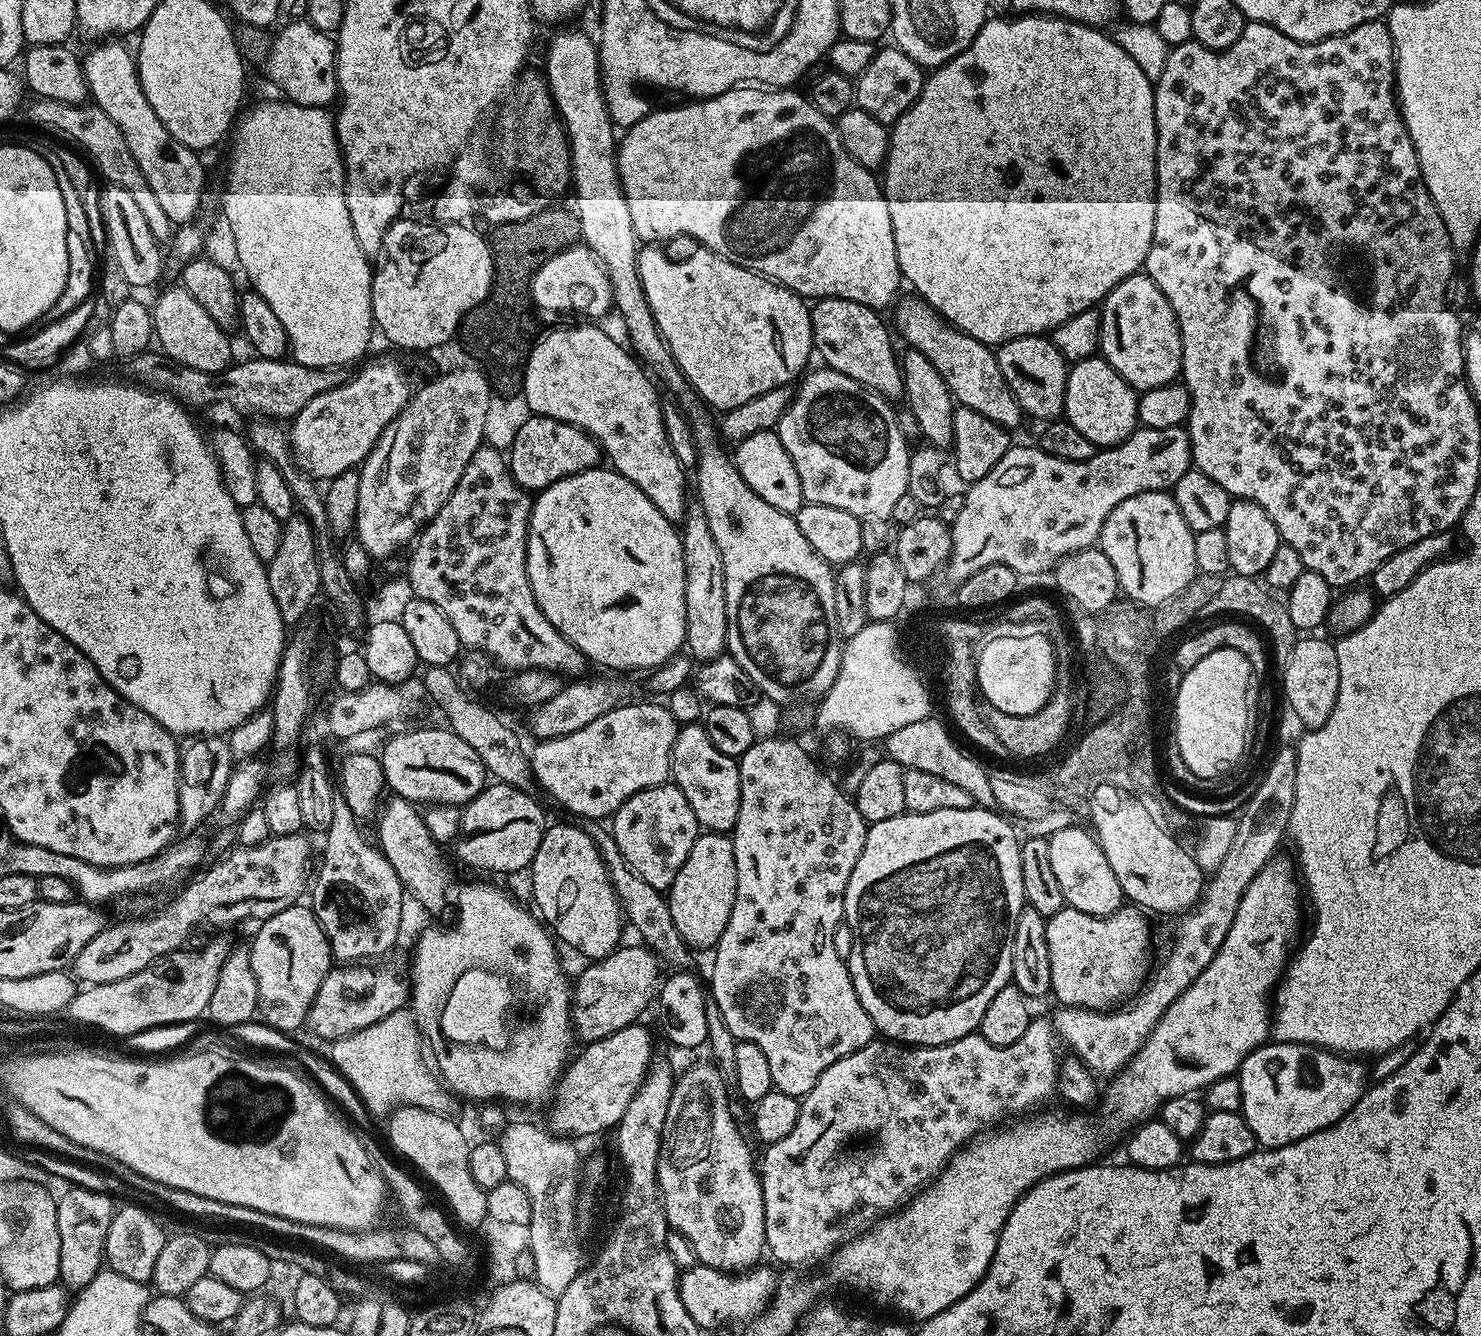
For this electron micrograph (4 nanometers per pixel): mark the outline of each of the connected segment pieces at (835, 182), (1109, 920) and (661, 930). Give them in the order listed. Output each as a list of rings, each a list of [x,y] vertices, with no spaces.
[[[737,86],[717,96],[684,102],[681,108],[664,108],[661,112],[649,111],[635,126],[623,133],[616,154],[616,168],[620,171],[620,184],[630,206],[630,218],[634,222],[637,241],[664,242],[675,236],[689,236],[697,240],[709,253],[721,256],[732,264],[767,276],[795,292],[801,298],[837,296],[850,302],[865,304],[868,308],[884,310],[897,299],[901,291],[902,277],[898,266],[898,254],[894,246],[894,230],[890,222],[890,206],[884,196],[881,181],[876,180],[869,169],[862,167],[842,146],[836,125],[812,105],[807,95],[799,96],[793,90],[769,90],[764,86]]]
[[[1135,906],[1121,907],[1109,916],[1082,914],[1082,910],[1063,907],[1046,920],[1046,946],[1050,954],[1051,995],[1057,996],[1065,1008],[1089,1008],[1106,1012],[1133,999],[1143,989],[1150,975],[1148,951],[1152,948],[1152,932],[1148,929],[1149,917]]]
[[[586,818],[581,819],[580,827],[598,846],[611,886],[615,890],[616,897],[619,898],[622,914],[631,928],[633,926],[643,939],[641,940],[643,945],[651,948],[663,963],[667,965],[669,963],[673,969],[691,969],[693,967],[693,951],[678,934],[678,930],[674,926],[674,920],[670,915],[667,899],[665,899],[663,893],[650,886],[649,883],[643,882],[642,878],[638,878],[632,868],[629,868],[625,859],[622,858],[621,851],[618,850],[618,844],[615,842],[609,827],[606,827],[601,821]]]

